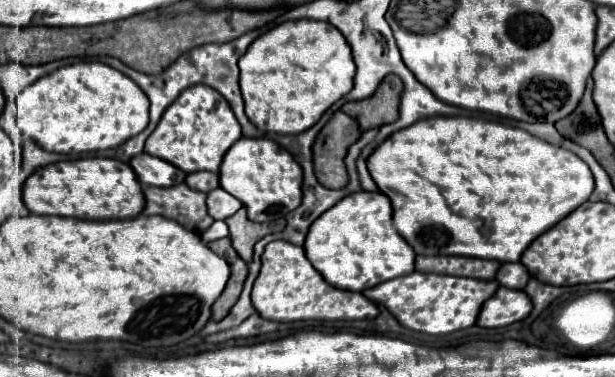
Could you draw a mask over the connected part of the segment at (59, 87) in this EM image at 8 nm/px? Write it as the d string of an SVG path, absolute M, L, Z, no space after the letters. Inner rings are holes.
M78 62L26 86L16 100L16 122L24 136L48 152L80 154L116 148L148 126L150 102L122 72L102 62Z

